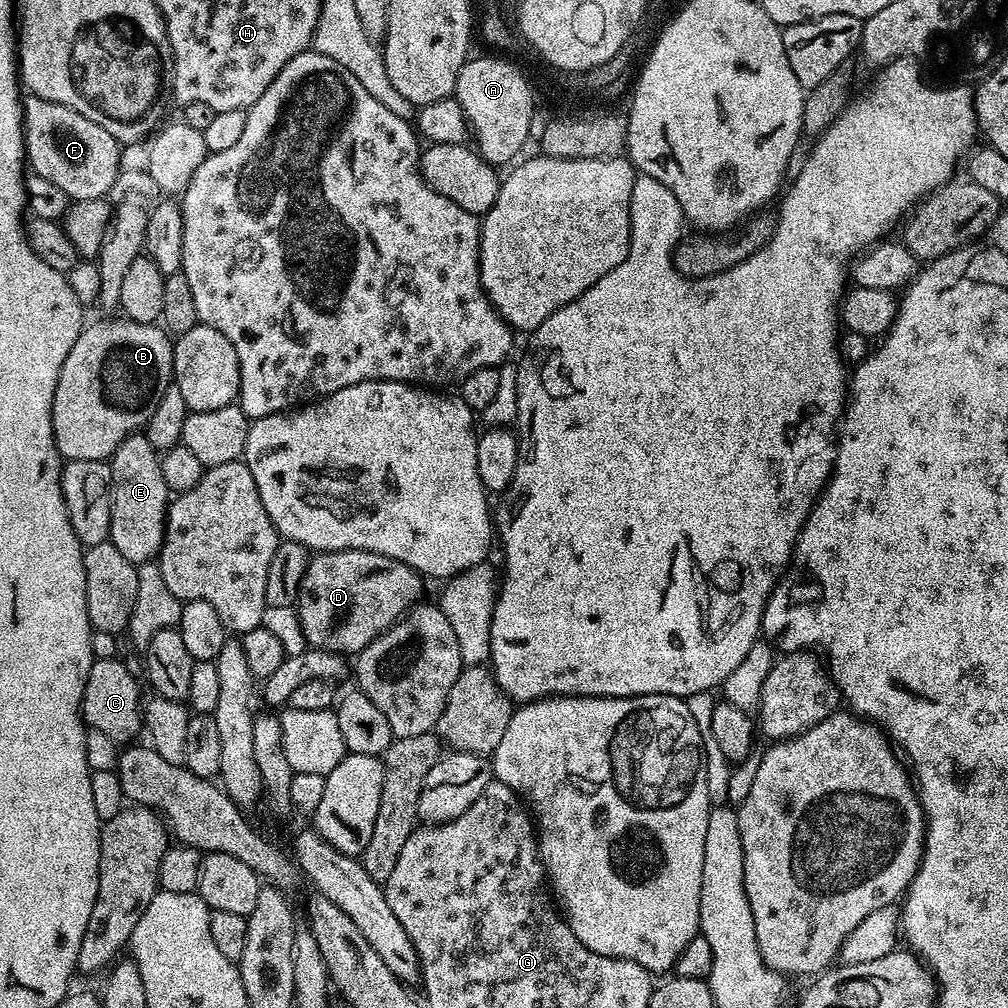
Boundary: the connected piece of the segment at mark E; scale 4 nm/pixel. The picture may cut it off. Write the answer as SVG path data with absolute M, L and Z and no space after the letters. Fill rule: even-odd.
M147 435L127 436L110 457L112 466L112 517L108 539L134 565L155 561L164 541L170 493L162 478L161 453L150 446Z

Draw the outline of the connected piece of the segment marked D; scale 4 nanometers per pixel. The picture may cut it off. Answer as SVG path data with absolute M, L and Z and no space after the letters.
M342 550L341 552L321 552L308 561L308 569L302 578L298 598L294 605L305 645L309 648L321 648L327 652L355 654L374 642L374 638L392 627L409 608L421 603L425 577L410 566L382 554L363 552L362 550Z

